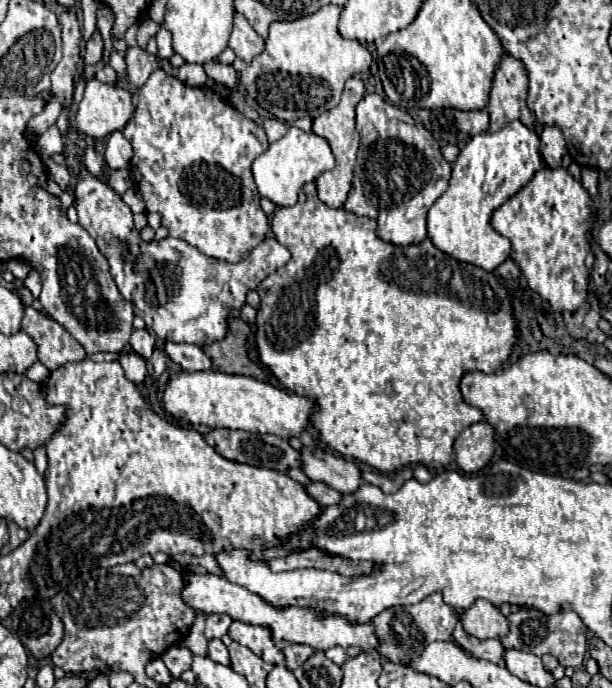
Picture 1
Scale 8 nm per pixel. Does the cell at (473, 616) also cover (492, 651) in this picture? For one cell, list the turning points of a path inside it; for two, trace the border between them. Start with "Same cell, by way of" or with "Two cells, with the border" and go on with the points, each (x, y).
Two cells, with the border (459, 622), (462, 624), (462, 627), (466, 630), (466, 633), (469, 633), (470, 635), (477, 637), (478, 639), (500, 640)

